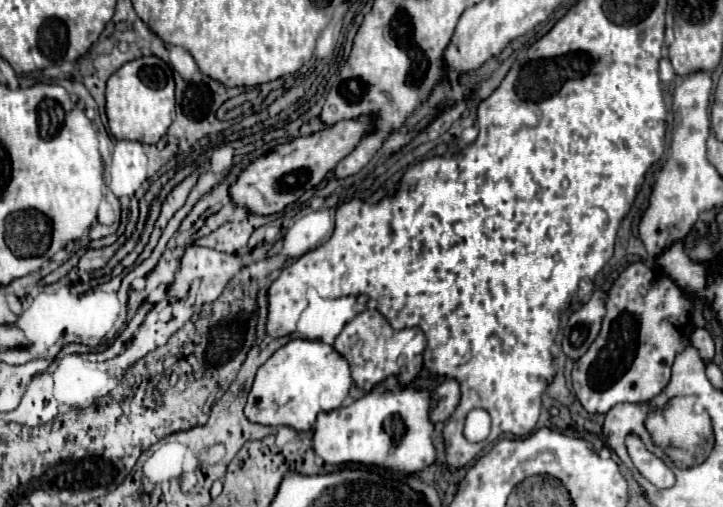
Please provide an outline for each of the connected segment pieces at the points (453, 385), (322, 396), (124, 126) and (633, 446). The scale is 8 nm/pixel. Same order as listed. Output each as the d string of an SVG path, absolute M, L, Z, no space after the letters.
M458 380L442 382L434 390L432 400L430 400L430 404L432 404L432 412L430 412L432 420L434 422L448 420L454 414L458 402L460 402L460 384L458 384Z
M294 338L276 350L256 372L244 414L250 422L310 430L320 412L340 408L352 386L350 368L342 354L320 340Z
M144 56L124 64L114 72L106 86L106 116L116 140L136 140L156 144L172 124L174 78L172 68L156 56Z
M628 434L626 448L628 448L628 454L630 454L634 466L638 468L638 472L644 478L648 478L654 486L658 486L658 488L670 488L676 482L674 472L670 470L670 466L664 460L660 460L658 456L654 456L652 452L648 452L646 446L644 446L644 442L640 440L640 436Z

